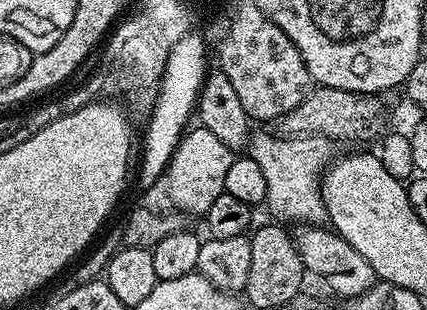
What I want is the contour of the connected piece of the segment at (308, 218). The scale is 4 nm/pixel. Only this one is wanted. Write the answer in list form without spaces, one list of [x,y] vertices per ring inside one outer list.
[[[261,133],[258,137],[256,134],[247,146],[248,156],[254,157],[259,167],[263,167],[263,179],[269,184],[268,208],[281,209],[282,215],[292,223],[324,226],[327,214],[321,198],[321,178],[330,160],[330,142],[320,135],[270,133]]]

